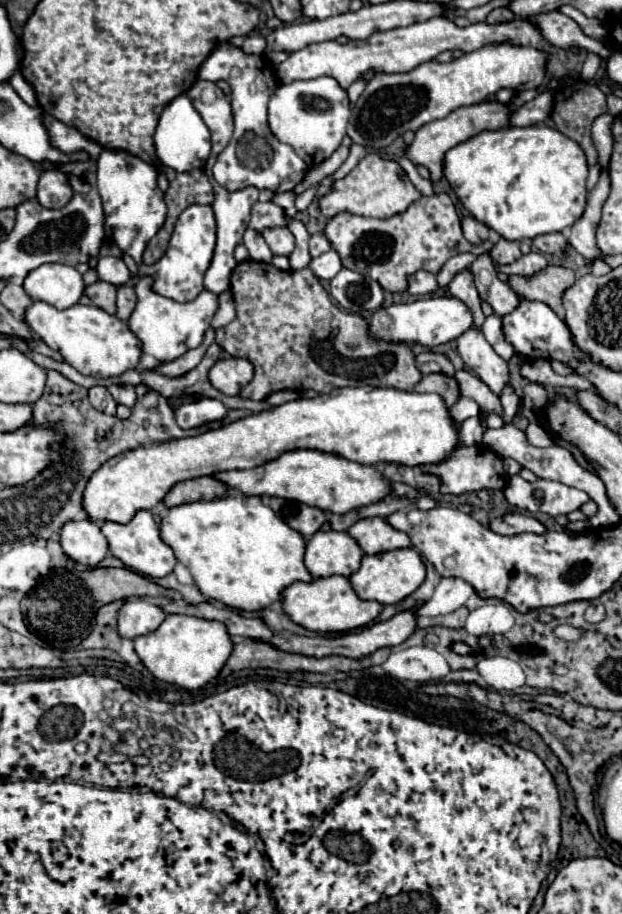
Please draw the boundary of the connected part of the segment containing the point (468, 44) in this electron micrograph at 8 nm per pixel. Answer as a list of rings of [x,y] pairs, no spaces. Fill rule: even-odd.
[[[447,16],[431,18],[429,22],[415,22],[413,26],[397,28],[397,30],[385,30],[371,34],[367,40],[349,40],[347,44],[339,42],[321,42],[321,44],[309,44],[299,52],[289,54],[289,58],[277,66],[277,78],[283,84],[295,82],[295,80],[311,80],[319,76],[331,76],[339,82],[341,88],[349,88],[355,80],[363,78],[363,74],[369,72],[409,72],[415,70],[419,64],[433,60],[437,54],[445,50],[463,50],[473,52],[479,50],[485,44],[497,44],[503,40],[511,40],[515,44],[531,44],[535,48],[545,48],[545,40],[539,34],[539,30],[525,20],[513,20],[503,22],[497,26],[489,24],[471,24],[467,28],[455,26]]]

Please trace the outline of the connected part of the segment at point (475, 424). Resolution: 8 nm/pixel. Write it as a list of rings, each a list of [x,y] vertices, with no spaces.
[[[467,418],[463,424],[461,424],[461,430],[459,430],[459,438],[461,438],[461,444],[465,446],[473,446],[473,444],[481,444],[481,438],[483,438],[483,422],[481,418]]]

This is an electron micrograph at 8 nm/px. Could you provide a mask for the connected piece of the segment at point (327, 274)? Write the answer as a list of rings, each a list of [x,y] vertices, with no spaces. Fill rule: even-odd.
[[[329,250],[329,252],[313,258],[309,268],[315,272],[315,276],[319,280],[331,280],[343,268],[343,264],[341,264],[339,254],[335,250]]]

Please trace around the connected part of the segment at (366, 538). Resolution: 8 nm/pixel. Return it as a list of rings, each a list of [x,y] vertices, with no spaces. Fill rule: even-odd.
[[[363,518],[357,520],[349,534],[357,540],[365,554],[381,554],[397,548],[409,548],[411,540],[405,532],[391,528],[383,518]]]

